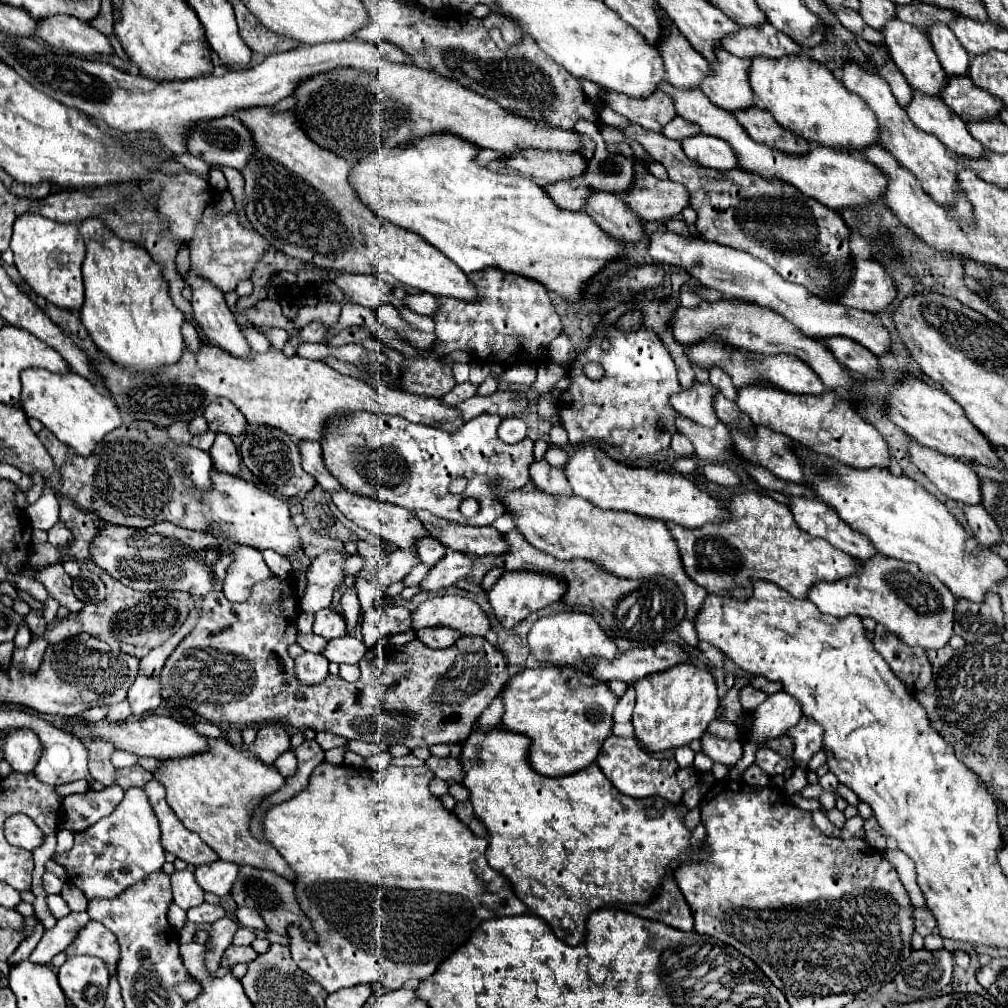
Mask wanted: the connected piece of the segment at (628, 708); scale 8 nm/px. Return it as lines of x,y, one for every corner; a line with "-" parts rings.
630,686
626,690
626,694
620,698
620,702
616,704
616,710
614,710
614,722
630,722
632,718
632,708
634,708
634,688

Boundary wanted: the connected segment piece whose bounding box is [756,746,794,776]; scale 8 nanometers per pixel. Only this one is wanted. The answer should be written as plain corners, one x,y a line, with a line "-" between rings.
762,746
756,750
756,766
760,766
768,776
782,774
786,768
792,768
794,762
788,762
786,758
772,752
768,746

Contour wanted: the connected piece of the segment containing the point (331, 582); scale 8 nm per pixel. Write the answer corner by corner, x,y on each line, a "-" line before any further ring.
326,550
310,560
306,590
300,598
302,612
318,612
332,604
334,590
344,586
344,564
346,552
342,550

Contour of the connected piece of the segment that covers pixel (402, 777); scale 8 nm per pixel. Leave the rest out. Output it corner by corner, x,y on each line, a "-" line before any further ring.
322,762
314,768
308,786
298,796
290,798
278,806
272,806
266,812
264,838
280,852
280,856
296,872
296,882
294,882
296,898
300,900
300,908
312,920
312,928
318,934
316,942
306,942
300,936
300,928
290,926
288,934
290,934
292,958
306,974
310,974
330,994
340,988
358,986
358,984
380,982
388,990
398,990
410,978
428,980
454,950
458,950
462,944
466,944
470,940
470,936
476,932
476,928
484,920
502,918
502,916
520,916
520,914
528,912
528,908
514,894
510,880
488,866
486,856
484,856
484,852
488,848
488,840
472,836
472,830
468,830
466,824
462,824
454,812
446,810
444,804
440,802
440,798
436,798
430,792
428,786
430,786
432,778
434,778
432,772
428,772
428,768
424,768
424,766
420,766
420,768
388,766
386,770
376,772
370,768
348,768
348,766
332,766
332,764

